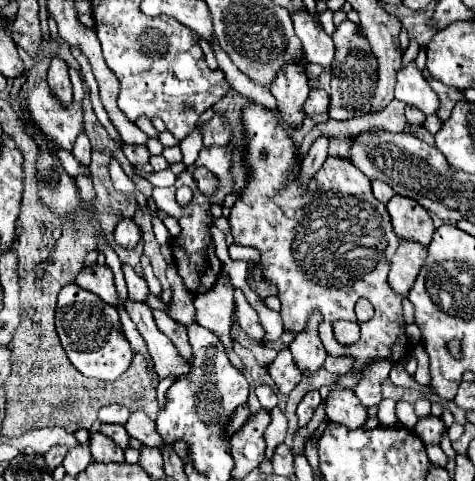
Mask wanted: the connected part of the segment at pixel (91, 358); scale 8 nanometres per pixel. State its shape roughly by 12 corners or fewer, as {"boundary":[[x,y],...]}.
{"boundary":[[68,284],[56,330],[70,362],[116,380],[132,362],[120,314]]}

